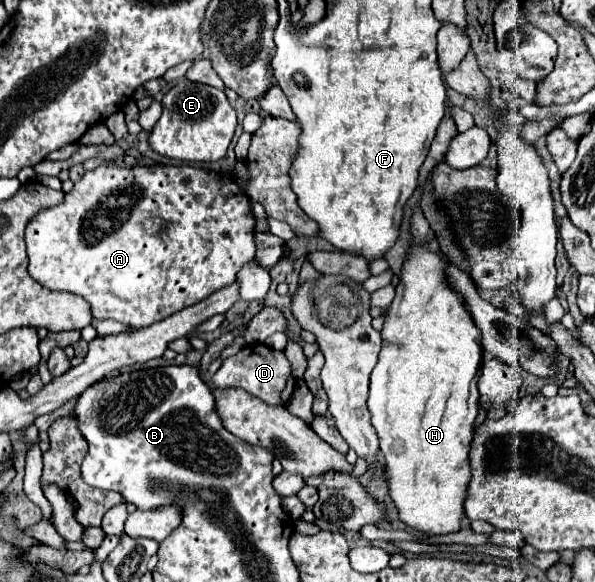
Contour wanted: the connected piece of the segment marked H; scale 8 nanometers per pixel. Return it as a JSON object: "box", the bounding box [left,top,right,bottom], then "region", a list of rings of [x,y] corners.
{"box":[367,247,481,535],"region":[[[413,247],[407,253],[395,289],[397,295],[385,313],[387,321],[381,331],[383,349],[371,373],[367,401],[371,423],[375,425],[381,453],[387,461],[389,495],[399,509],[399,517],[409,527],[429,535],[447,535],[461,529],[459,521],[465,515],[463,501],[471,479],[469,445],[473,439],[473,421],[477,417],[477,381],[481,369],[479,329],[463,305],[463,297],[453,291],[443,277],[445,265],[439,255],[423,247]]]}

